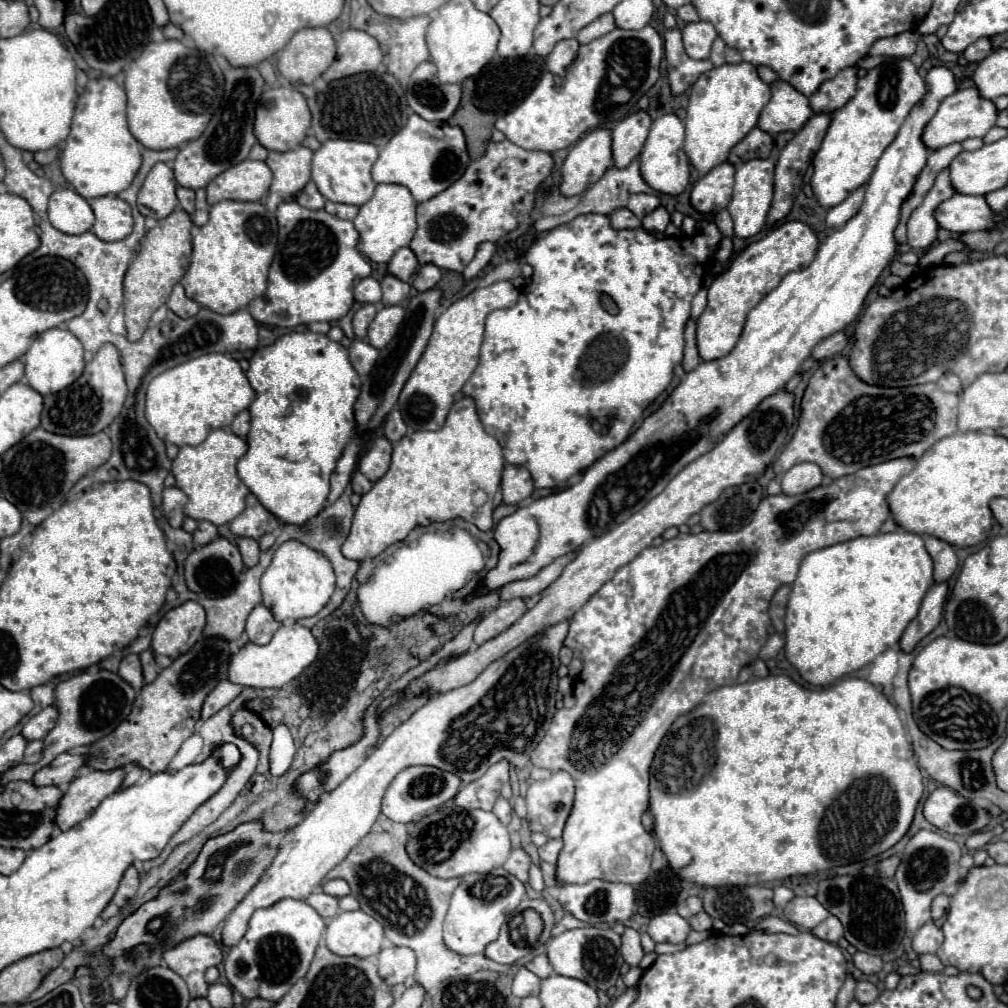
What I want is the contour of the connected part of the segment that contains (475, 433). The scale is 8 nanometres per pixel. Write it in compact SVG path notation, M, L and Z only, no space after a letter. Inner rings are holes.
M461 397L459 401L453 403L447 421L439 431L413 431L395 443L389 471L373 485L369 493L363 495L355 511L351 533L343 543L343 555L355 561L377 557L389 545L403 541L409 535L409 531L415 529L417 525L429 525L433 521L449 521L455 517L463 517L475 523L481 531L489 531L493 527L493 495L499 491L503 467L505 459L501 445L491 435L485 433L477 417L475 401L471 397ZM479 489L483 489L489 495L489 501L483 507L477 507L473 503L473 493Z

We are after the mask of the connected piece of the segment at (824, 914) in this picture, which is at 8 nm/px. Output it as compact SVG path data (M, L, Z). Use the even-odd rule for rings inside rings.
M793 897L787 903L783 915L787 921L803 929L813 929L829 917L829 911L815 897Z

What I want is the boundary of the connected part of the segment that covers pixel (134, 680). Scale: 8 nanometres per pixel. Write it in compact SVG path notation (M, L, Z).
M127 655L127 657L123 657L123 661L119 665L119 677L123 677L135 691L139 691L145 685L143 683L143 675L141 675L139 655Z

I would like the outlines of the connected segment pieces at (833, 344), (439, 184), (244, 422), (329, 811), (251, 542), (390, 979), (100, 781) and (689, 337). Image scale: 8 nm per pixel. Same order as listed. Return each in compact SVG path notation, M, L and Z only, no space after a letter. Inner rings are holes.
M839 331L839 333L835 333L835 335L831 335L831 337L823 339L823 341L819 341L819 343L813 347L811 357L817 359L817 361L835 357L835 355L839 355L839 353L843 351L845 345L847 345L847 335L845 335L843 331Z
M417 113L407 119L407 125L395 133L389 143L381 149L377 163L373 165L375 183L397 183L405 185L413 197L421 203L453 185L469 165L465 135L461 127L453 127L441 121L425 121Z
M241 411L241 413L235 417L235 421L231 423L231 431L233 431L235 435L239 435L239 437L245 437L245 435L249 433L249 421L251 421L249 411Z
M569 621L547 627L501 659L489 663L475 681L431 697L387 739L383 739L375 753L371 753L347 781L329 791L303 823L283 834L277 855L261 873L259 883L227 917L221 943L225 947L235 947L247 933L247 923L255 909L271 907L285 897L307 899L307 895L321 885L323 877L371 831L379 815L387 817L383 813L385 789L405 767L433 765L455 773L465 783L479 779L499 761L509 761L515 769L527 767L535 745L539 745L543 733L547 733L557 711L559 651L567 631Z
M241 537L239 541L237 541L237 545L239 545L239 551L243 553L243 563L247 565L247 567L251 567L251 565L255 565L255 561L259 561L259 543L255 541L255 539L249 539L249 537Z
M389 947L379 953L379 977L387 985L407 983L415 975L415 953L407 947Z
M123 767L109 771L85 769L75 781L71 781L69 789L63 795L63 801L59 803L59 817L55 821L57 827L71 829L79 821L87 819L105 797L119 789L123 777Z
M691 319L685 329L685 359L683 359L683 369L689 373L701 363L699 351L697 351L697 341L695 341L695 321Z

